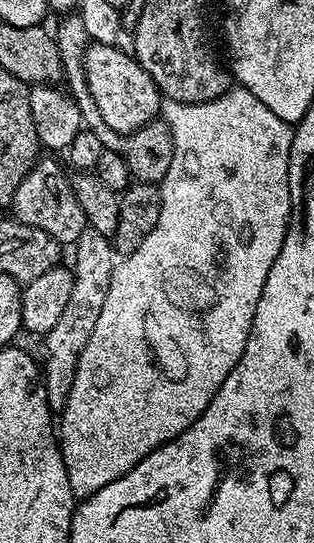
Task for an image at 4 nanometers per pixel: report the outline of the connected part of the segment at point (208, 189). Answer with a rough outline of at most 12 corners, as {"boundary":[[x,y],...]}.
{"boundary":[[165,100],[160,210],[58,417],[72,496],[210,407],[292,218],[294,129]]}

